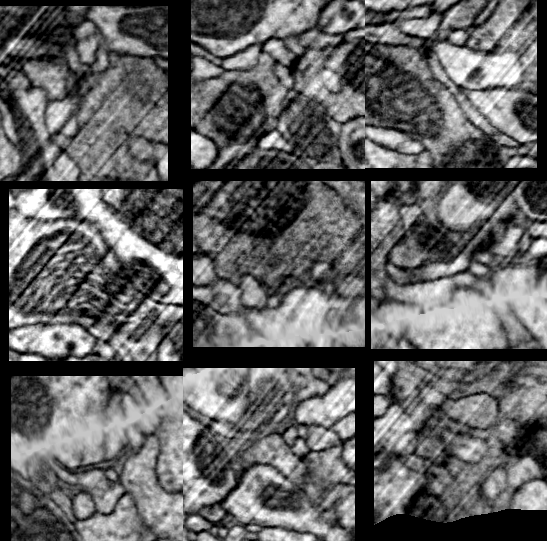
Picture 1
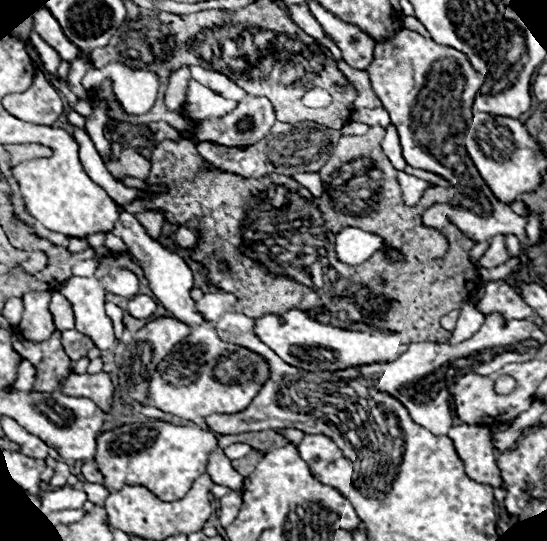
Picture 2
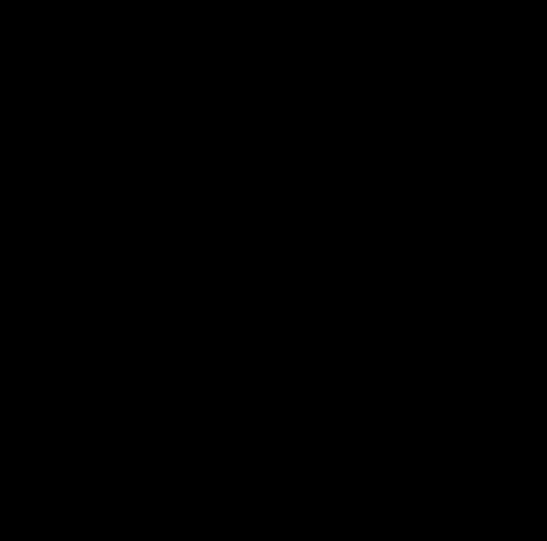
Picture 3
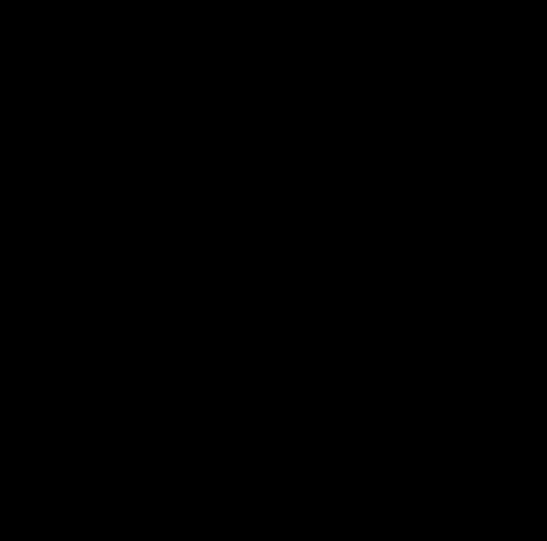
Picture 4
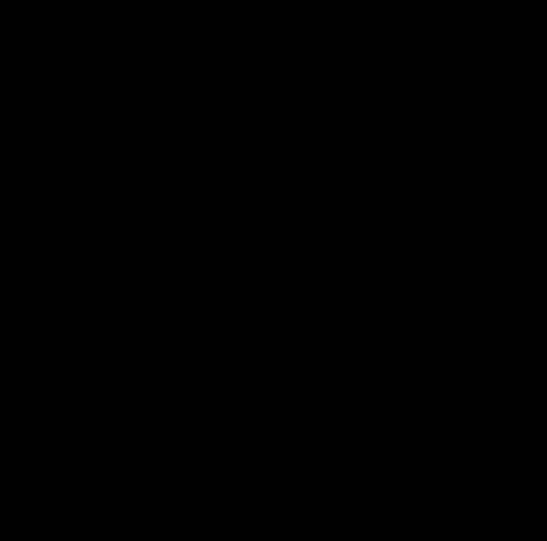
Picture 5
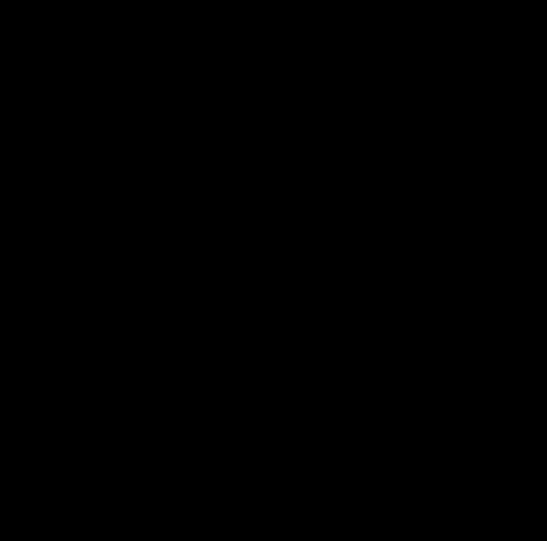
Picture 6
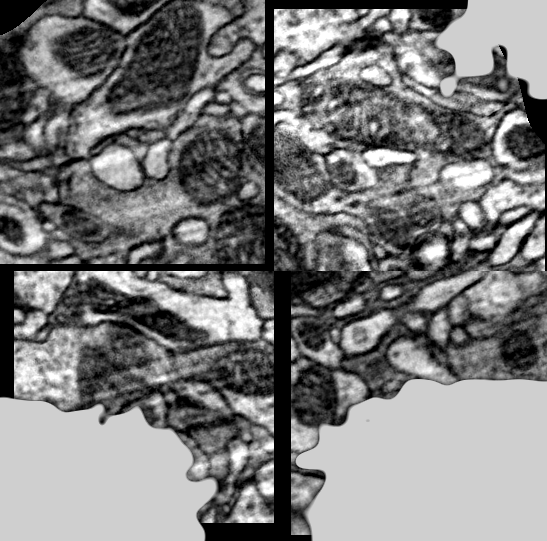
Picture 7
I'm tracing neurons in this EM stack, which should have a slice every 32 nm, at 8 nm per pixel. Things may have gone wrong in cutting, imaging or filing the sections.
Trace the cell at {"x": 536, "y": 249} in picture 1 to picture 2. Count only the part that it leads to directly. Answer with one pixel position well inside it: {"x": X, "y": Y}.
{"x": 51, "y": 62}

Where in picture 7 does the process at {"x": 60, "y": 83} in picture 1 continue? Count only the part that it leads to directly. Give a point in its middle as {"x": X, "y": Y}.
{"x": 0, "y": 172}

